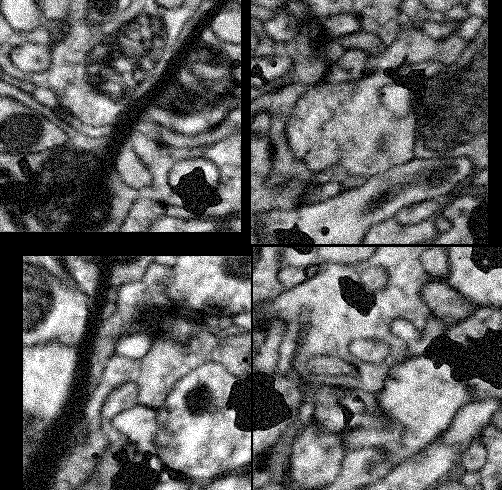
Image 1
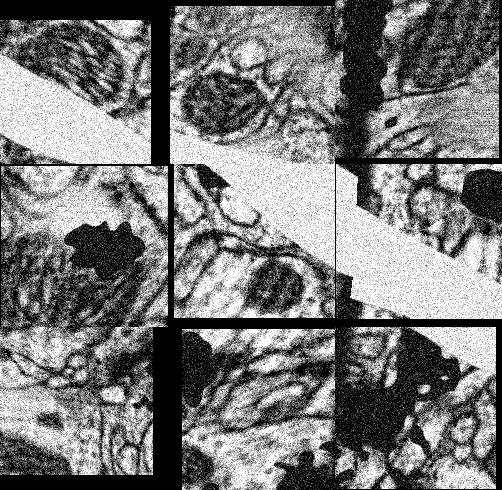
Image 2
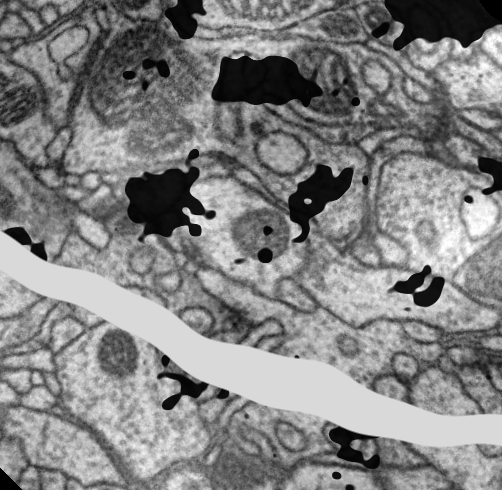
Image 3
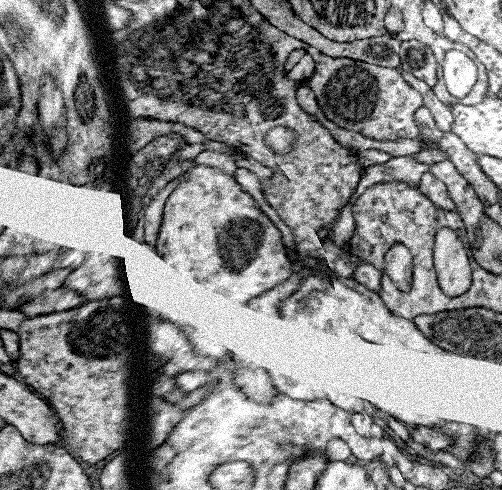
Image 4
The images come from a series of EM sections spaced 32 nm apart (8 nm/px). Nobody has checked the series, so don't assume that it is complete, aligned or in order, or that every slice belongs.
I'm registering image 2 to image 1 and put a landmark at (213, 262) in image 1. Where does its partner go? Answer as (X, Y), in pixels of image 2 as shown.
(233, 285)

